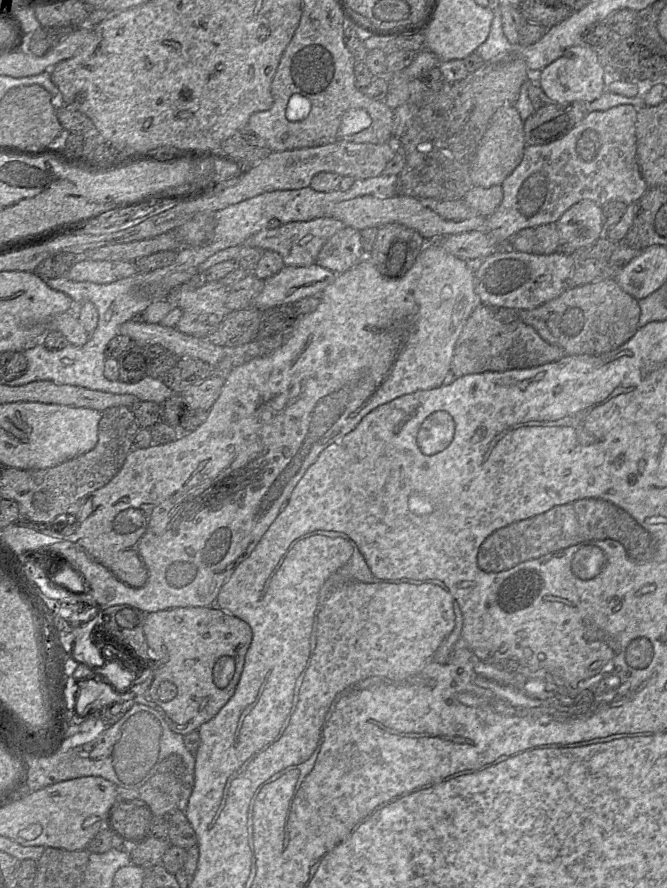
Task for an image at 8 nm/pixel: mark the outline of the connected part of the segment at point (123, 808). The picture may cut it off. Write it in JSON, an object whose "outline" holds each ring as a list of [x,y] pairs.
{"outline":[[[117,800],[109,815],[109,826],[128,844],[136,844],[151,834],[153,814],[147,805]]]}

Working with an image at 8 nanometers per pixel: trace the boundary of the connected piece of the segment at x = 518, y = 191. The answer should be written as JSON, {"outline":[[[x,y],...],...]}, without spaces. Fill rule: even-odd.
{"outline":[[[622,104],[610,108],[606,111],[592,111],[582,119],[568,134],[545,145],[526,145],[524,155],[520,164],[501,184],[503,187],[503,200],[496,211],[487,217],[485,230],[488,235],[494,238],[499,244],[508,243],[510,238],[524,228],[538,226],[542,224],[551,224],[556,222],[566,210],[572,205],[582,200],[591,200],[598,205],[603,206],[611,201],[621,201],[627,205],[637,203],[639,199],[647,192],[649,186],[645,182],[637,162],[637,137],[636,137],[636,121],[638,109],[630,104]]]}

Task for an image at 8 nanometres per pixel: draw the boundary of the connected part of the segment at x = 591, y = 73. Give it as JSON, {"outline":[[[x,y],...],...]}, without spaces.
{"outline":[[[578,44],[536,74],[536,82],[553,103],[592,102],[605,92],[605,68],[598,53]]]}

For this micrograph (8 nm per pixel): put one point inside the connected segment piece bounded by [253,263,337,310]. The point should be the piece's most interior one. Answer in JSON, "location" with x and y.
{"location":[291,284]}

